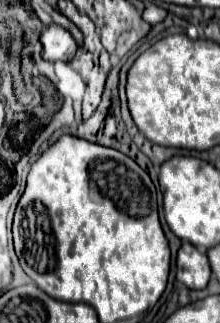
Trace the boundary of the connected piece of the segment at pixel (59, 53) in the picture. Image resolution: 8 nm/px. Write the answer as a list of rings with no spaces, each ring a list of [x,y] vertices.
[[[51,24],[43,30],[41,44],[43,44],[43,58],[51,60],[51,62],[53,60],[71,60],[77,50],[77,44],[71,38],[71,34],[57,24]]]

